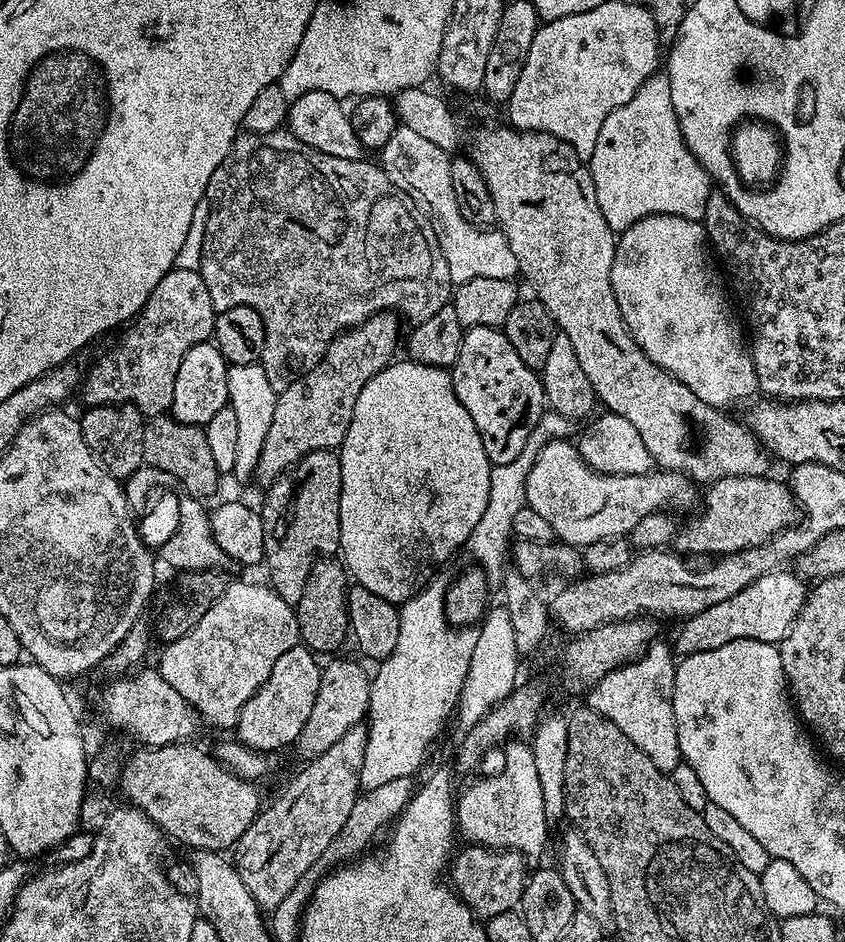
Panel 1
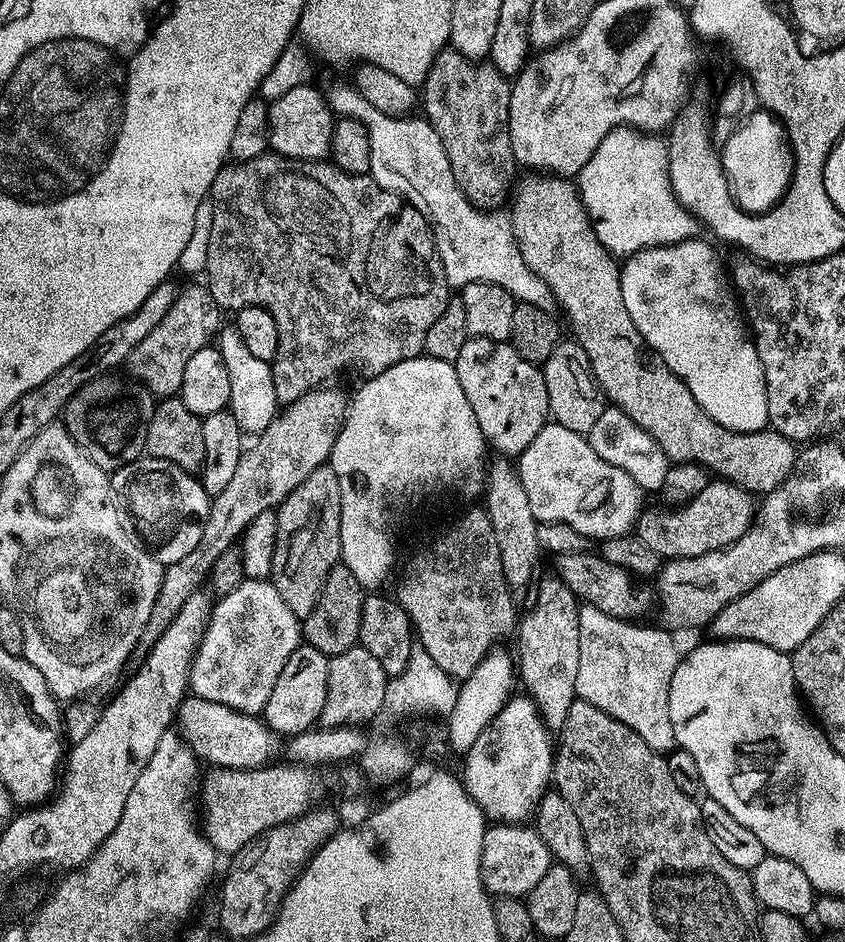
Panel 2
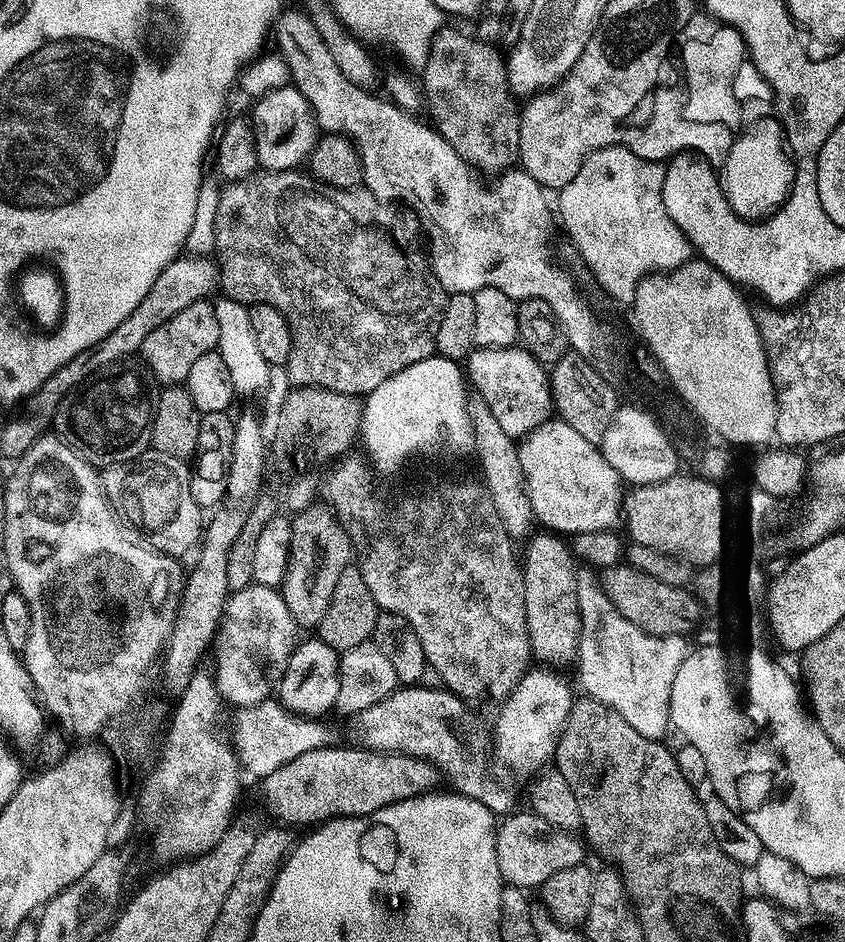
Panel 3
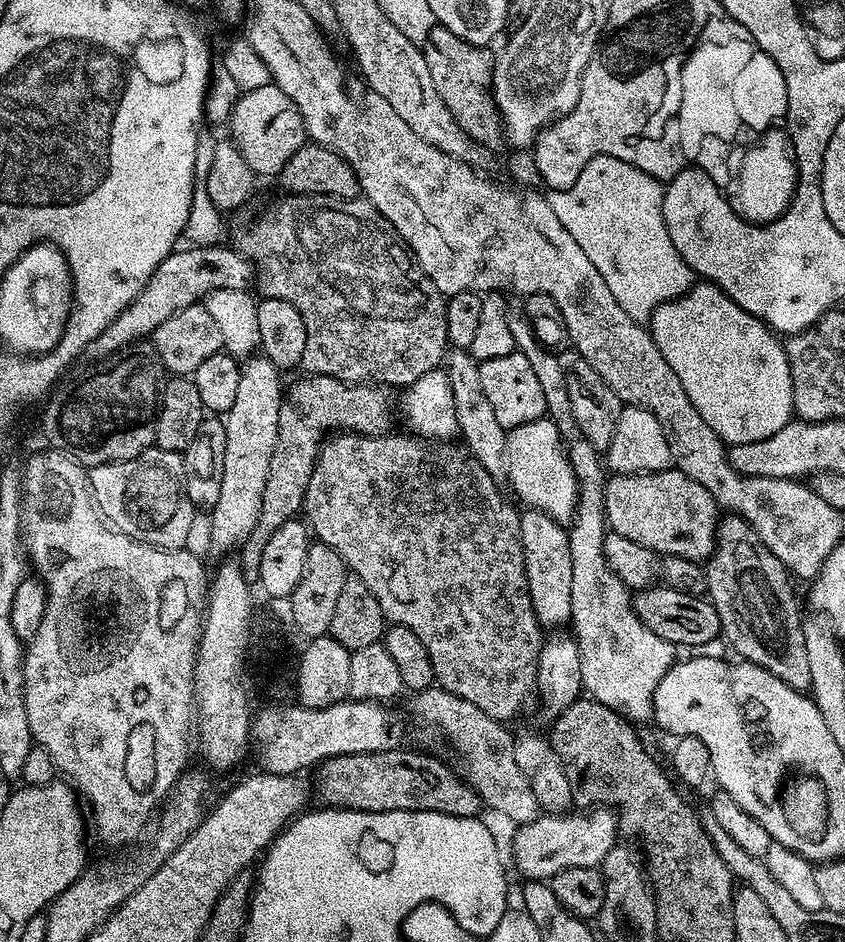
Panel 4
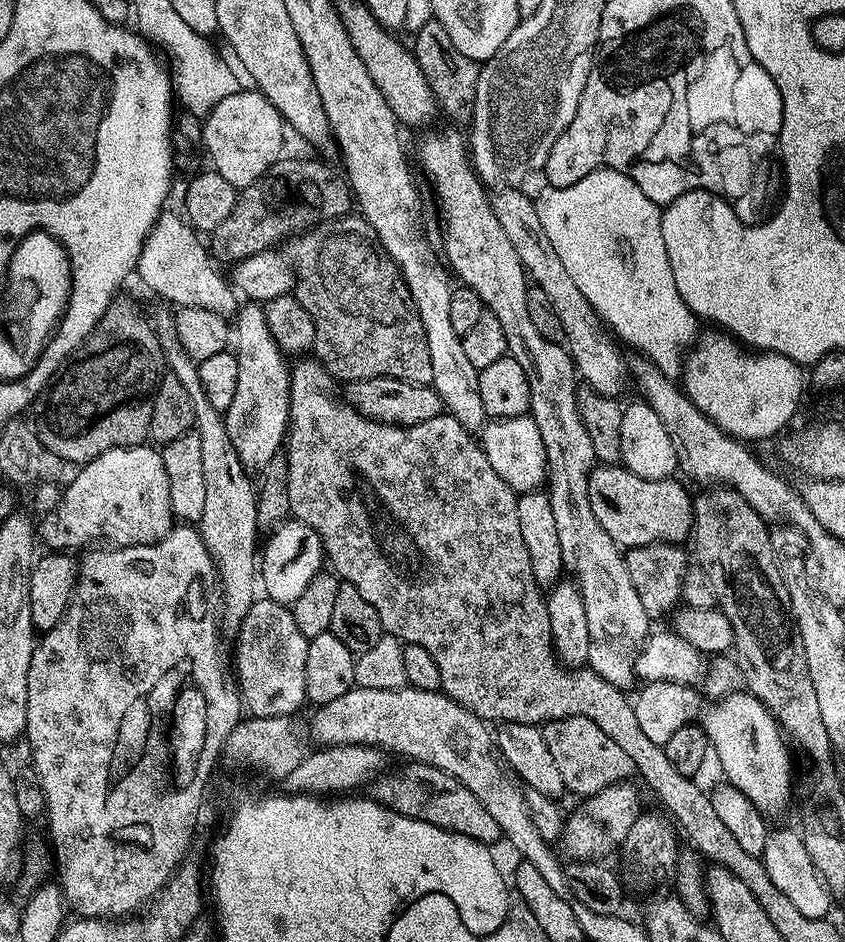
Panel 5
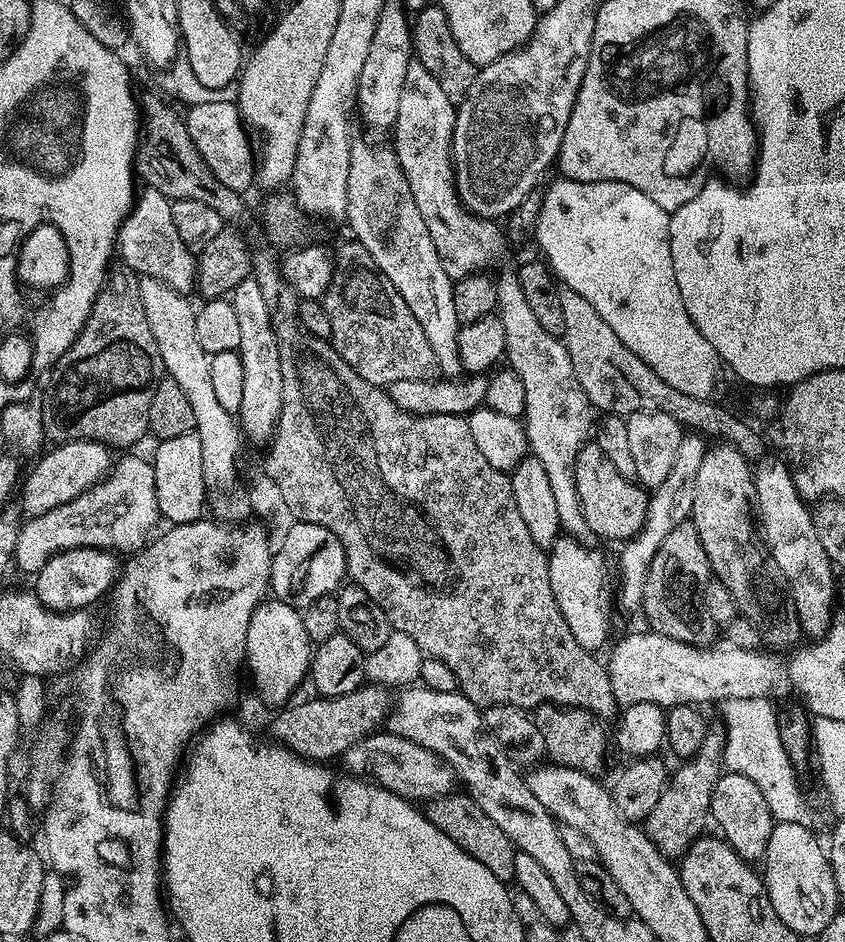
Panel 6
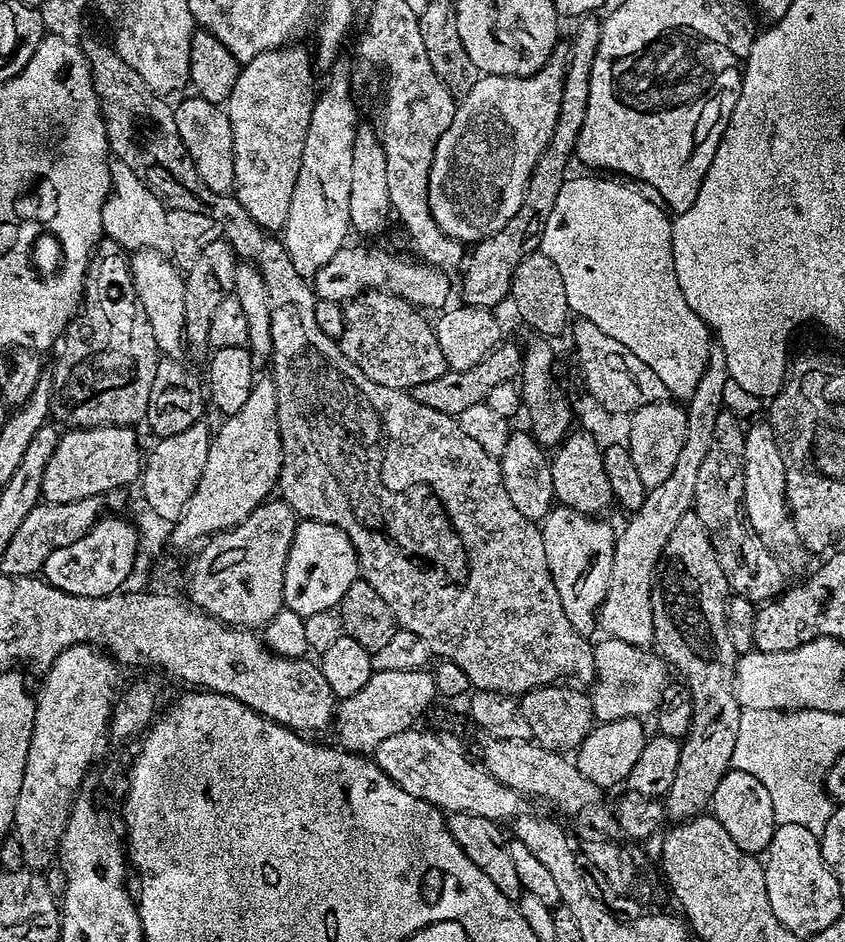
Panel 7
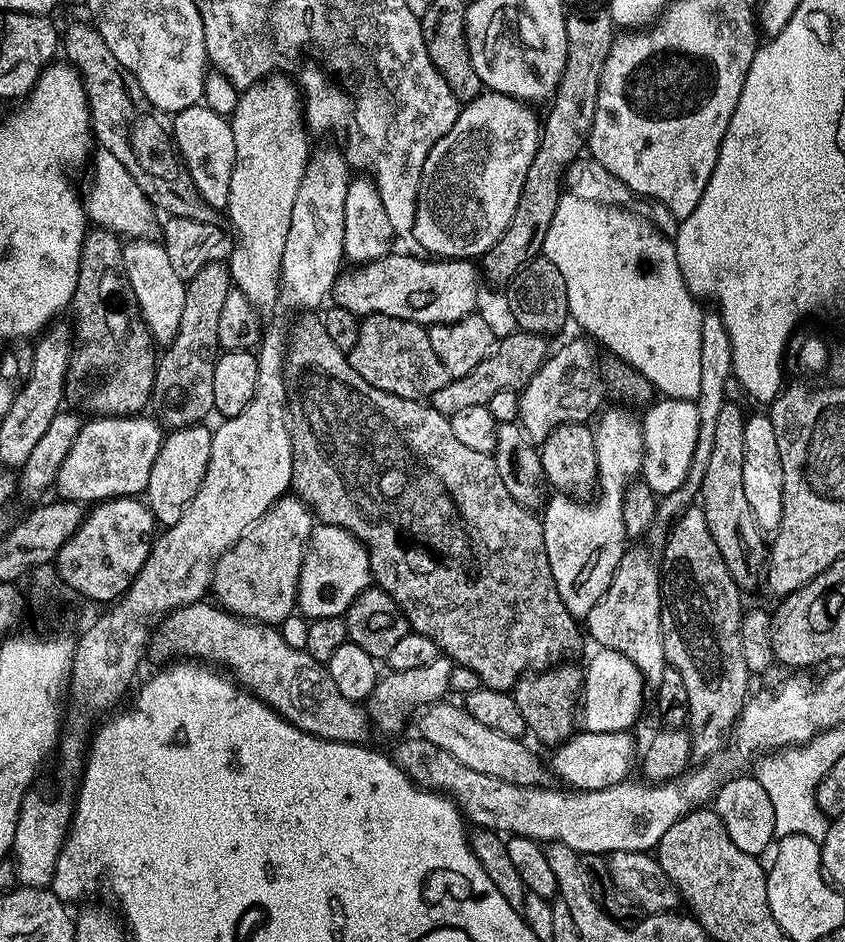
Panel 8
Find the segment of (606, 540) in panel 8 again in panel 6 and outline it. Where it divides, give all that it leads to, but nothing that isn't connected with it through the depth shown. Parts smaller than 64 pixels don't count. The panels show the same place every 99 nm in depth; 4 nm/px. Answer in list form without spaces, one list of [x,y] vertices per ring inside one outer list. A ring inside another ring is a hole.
[[[564,534],[552,543],[548,552],[550,586],[554,590],[558,610],[562,610],[562,618],[566,618],[566,626],[570,626],[570,634],[574,634],[578,646],[589,650],[600,650],[608,640],[608,564],[604,561],[602,553],[587,548],[580,540],[583,539],[572,534]]]

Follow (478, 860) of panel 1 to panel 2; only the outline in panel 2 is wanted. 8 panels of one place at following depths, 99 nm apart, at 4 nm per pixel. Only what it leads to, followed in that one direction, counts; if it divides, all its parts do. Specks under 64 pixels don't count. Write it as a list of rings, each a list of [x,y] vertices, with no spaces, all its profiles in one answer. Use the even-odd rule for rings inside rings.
[[[493,823],[485,827],[480,859],[480,877],[484,888],[496,898],[524,898],[538,886],[542,874],[553,864],[548,848],[535,827]]]

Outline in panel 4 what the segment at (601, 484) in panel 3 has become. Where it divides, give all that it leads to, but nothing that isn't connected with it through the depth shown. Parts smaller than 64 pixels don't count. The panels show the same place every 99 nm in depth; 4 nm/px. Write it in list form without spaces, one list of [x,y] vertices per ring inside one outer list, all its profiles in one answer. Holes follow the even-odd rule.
[[[541,418],[511,429],[505,442],[504,467],[521,505],[537,508],[561,522],[571,521],[576,513],[576,475],[568,461],[565,441],[552,419]]]

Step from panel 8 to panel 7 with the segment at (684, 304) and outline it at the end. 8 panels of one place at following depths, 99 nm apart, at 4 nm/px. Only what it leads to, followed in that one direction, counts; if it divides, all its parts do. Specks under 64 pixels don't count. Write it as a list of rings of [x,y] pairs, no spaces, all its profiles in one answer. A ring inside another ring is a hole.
[[[588,175],[592,176],[580,176],[577,180],[565,179],[562,190],[558,190],[558,198],[554,201],[554,210],[550,210],[550,218],[546,218],[544,223],[544,233],[540,236],[539,251],[544,252],[546,258],[550,258],[550,262],[554,262],[554,266],[558,266],[558,274],[562,274],[562,282],[566,286],[566,302],[569,309],[577,317],[594,322],[594,326],[598,326],[598,330],[610,334],[610,338],[622,342],[622,346],[626,346],[626,350],[631,350],[637,358],[642,358],[642,362],[646,362],[646,366],[650,366],[650,370],[654,370],[654,374],[658,374],[658,378],[662,378],[662,383],[668,387],[669,397],[686,402],[692,397],[694,390],[698,390],[698,382],[702,382],[702,370],[706,370],[706,358],[710,347],[710,333],[708,327],[702,322],[702,318],[698,318],[698,314],[694,314],[694,310],[690,310],[690,306],[686,306],[686,298],[682,298],[682,290],[678,286],[678,278],[674,274],[672,220],[669,213],[655,199],[653,199],[654,201],[647,200],[642,193],[627,188],[627,186],[632,186],[619,179],[604,178],[608,180],[599,180],[596,177],[599,175]]]

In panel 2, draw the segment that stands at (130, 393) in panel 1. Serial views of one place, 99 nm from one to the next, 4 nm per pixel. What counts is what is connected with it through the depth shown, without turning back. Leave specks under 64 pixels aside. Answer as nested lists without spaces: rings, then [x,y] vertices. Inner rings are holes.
[[[203,283],[192,284],[175,293],[172,305],[166,315],[128,356],[126,361],[127,375],[139,382],[156,398],[172,398],[179,393],[182,377],[186,375],[186,362],[198,354],[198,350],[209,347],[222,327],[222,309],[216,305]]]

